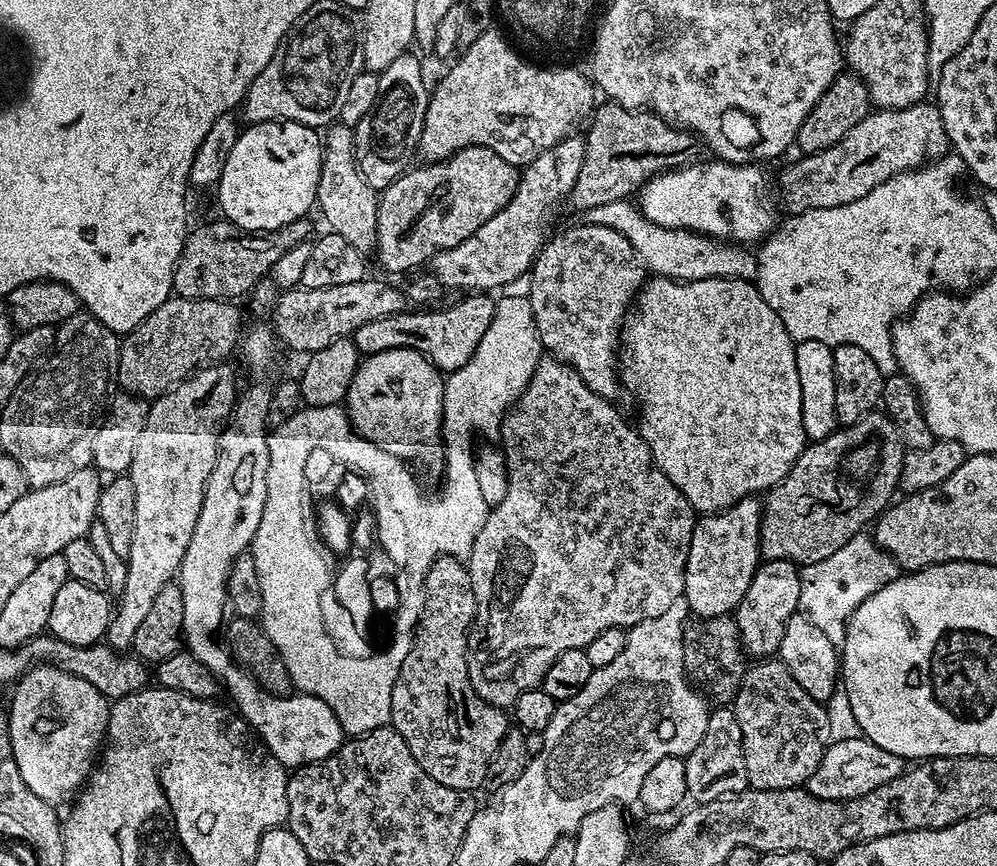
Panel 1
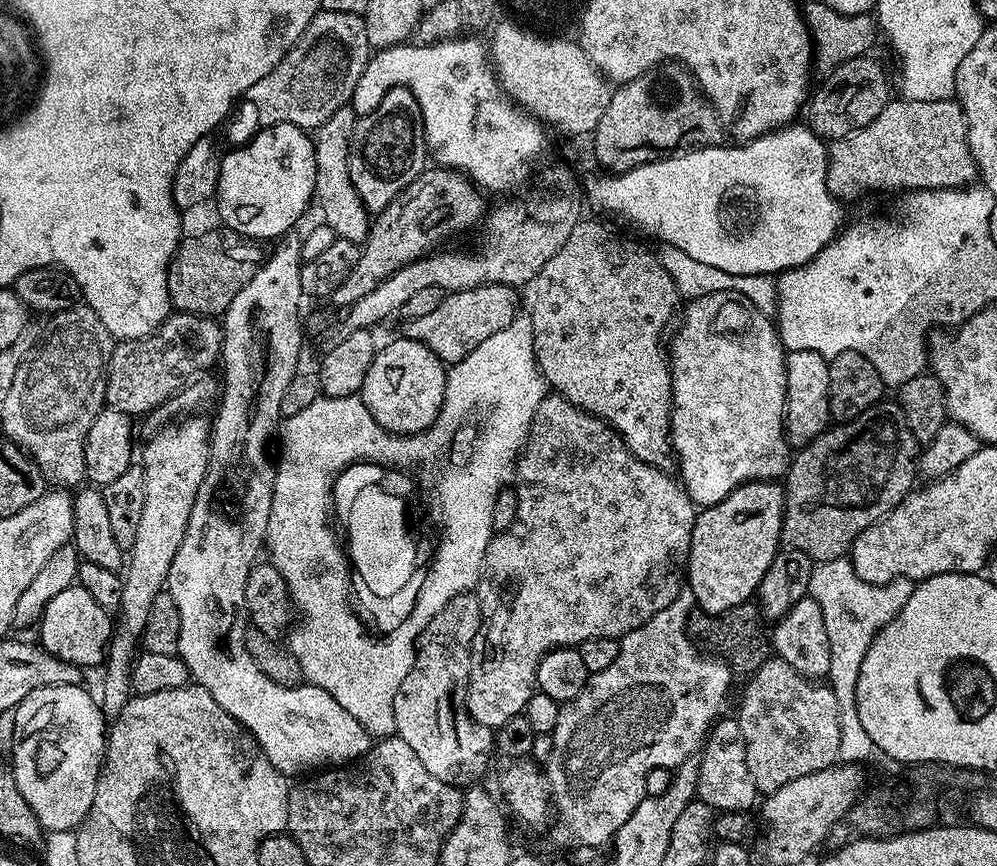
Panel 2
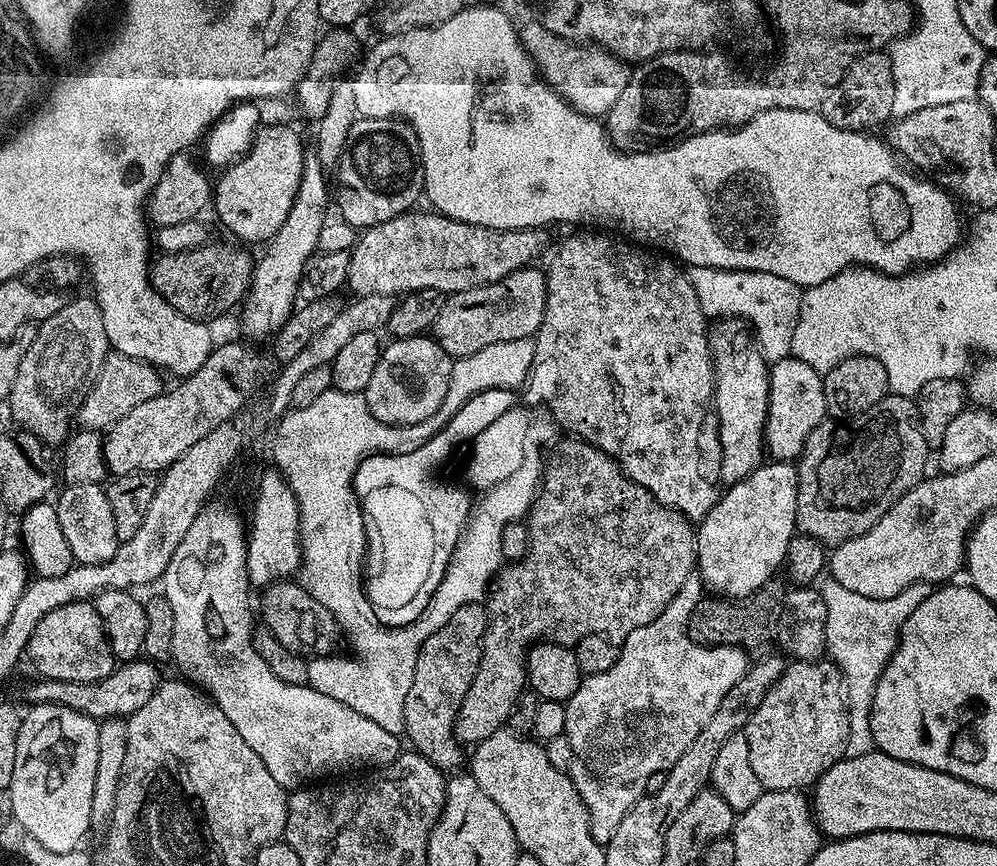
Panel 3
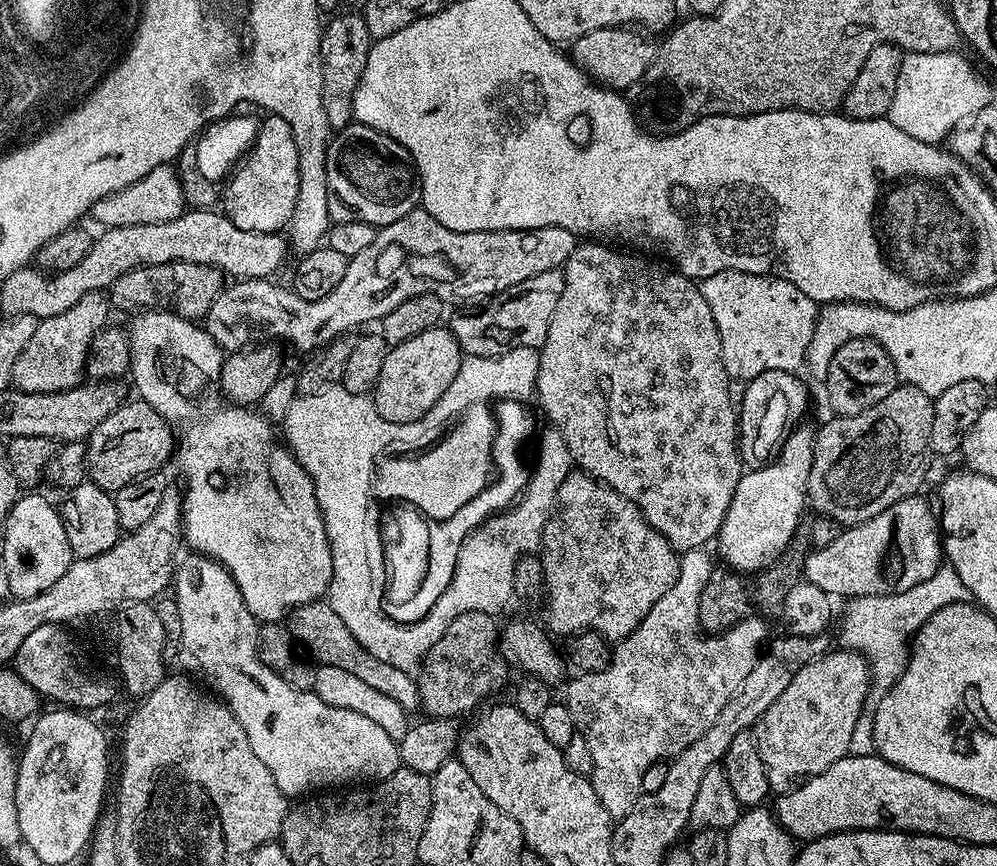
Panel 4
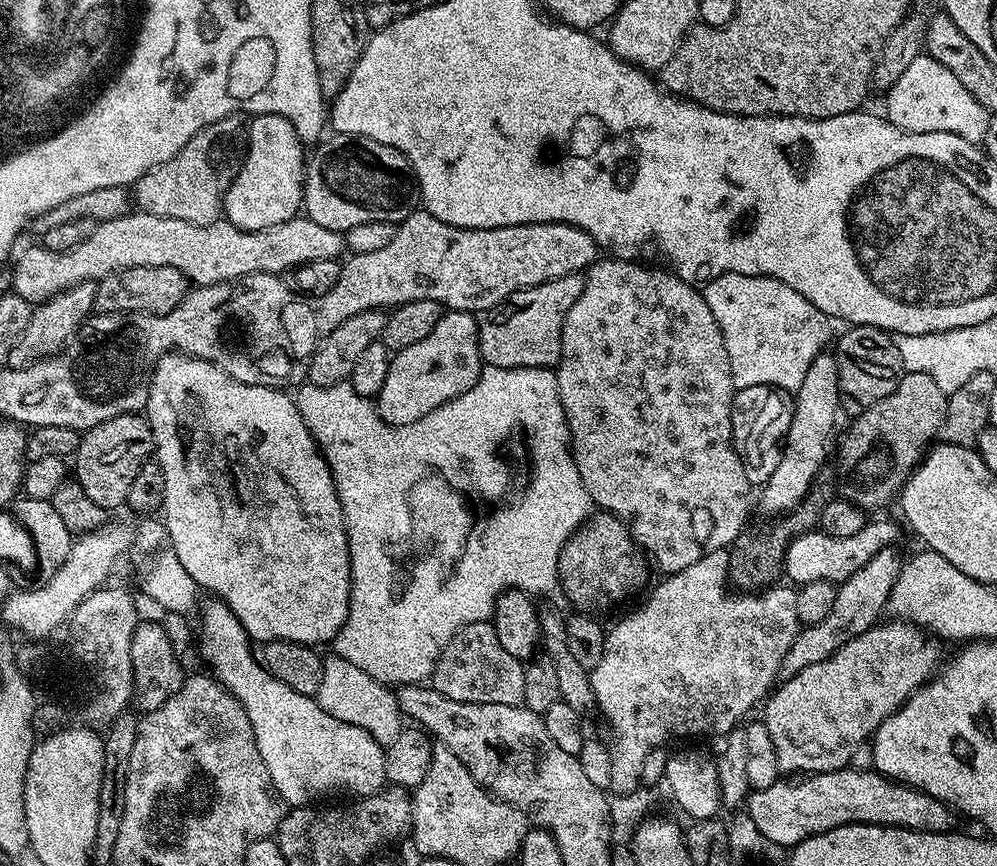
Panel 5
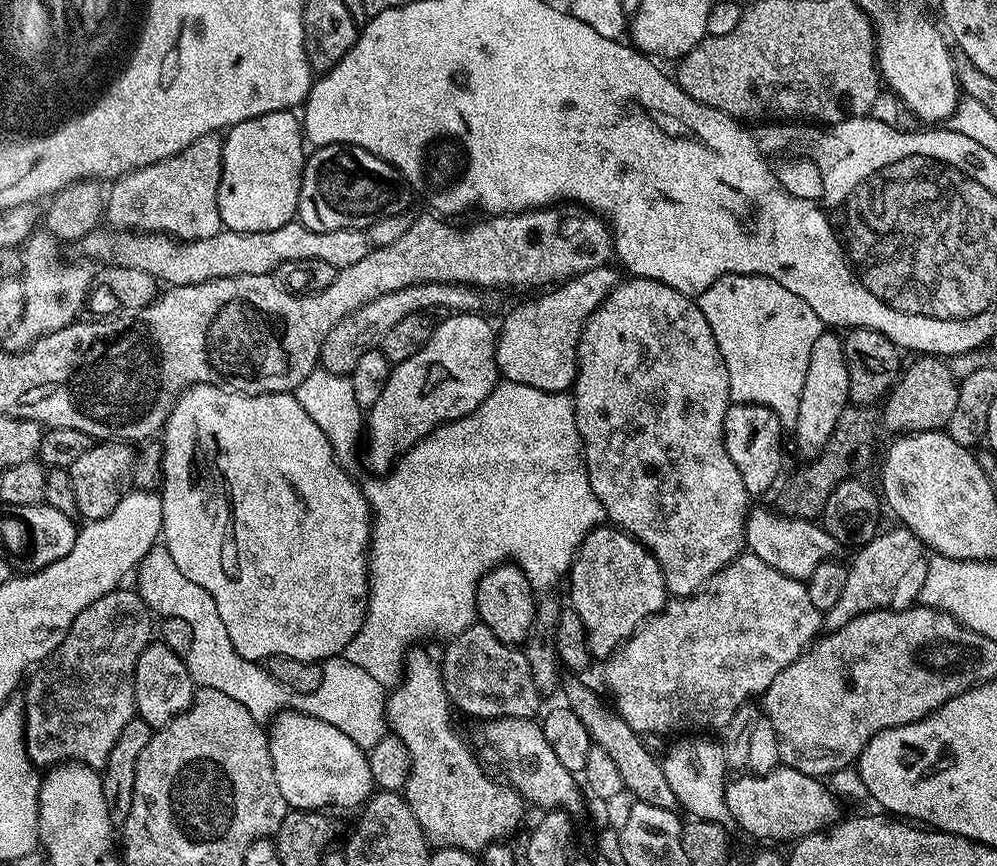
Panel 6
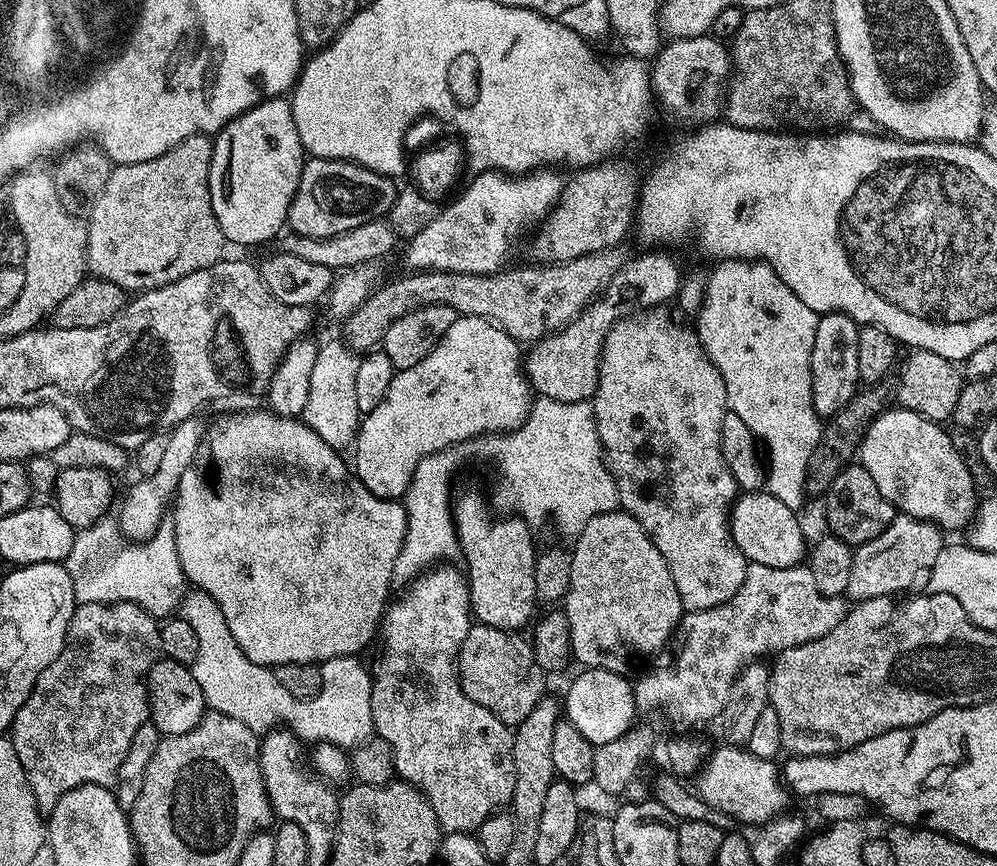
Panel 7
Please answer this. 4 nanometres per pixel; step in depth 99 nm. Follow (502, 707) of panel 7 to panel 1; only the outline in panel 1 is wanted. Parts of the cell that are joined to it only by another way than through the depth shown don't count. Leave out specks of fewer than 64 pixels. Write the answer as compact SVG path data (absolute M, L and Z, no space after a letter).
M447 554L437 556L424 573L424 608L420 612L420 623L416 625L412 649L406 654L406 662L402 662L402 670L398 670L390 698L391 727L402 734L418 766L422 766L422 770L426 770L434 782L442 782L442 786L463 792L472 792L487 781L490 758L494 758L494 750L498 750L510 727L509 713L486 703L470 682L468 638L475 618L474 590L470 586L470 574L465 561Z

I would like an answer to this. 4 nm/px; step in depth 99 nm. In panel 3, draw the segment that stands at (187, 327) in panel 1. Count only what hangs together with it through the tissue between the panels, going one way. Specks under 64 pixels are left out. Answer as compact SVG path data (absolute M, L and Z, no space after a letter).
M109 351L102 370L94 377L92 389L80 404L78 424L84 430L104 430L117 424L134 406L142 406L142 402L150 402L162 391L161 373L153 365L144 360L130 358L121 352Z

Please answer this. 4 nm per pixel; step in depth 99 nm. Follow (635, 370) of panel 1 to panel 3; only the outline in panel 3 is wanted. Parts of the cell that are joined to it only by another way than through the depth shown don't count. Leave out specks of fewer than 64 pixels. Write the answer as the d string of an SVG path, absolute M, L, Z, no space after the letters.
M724 318L710 328L712 366L716 374L714 420L720 423L720 476L725 485L737 484L766 460L764 427L768 421L768 370L760 345L749 325Z

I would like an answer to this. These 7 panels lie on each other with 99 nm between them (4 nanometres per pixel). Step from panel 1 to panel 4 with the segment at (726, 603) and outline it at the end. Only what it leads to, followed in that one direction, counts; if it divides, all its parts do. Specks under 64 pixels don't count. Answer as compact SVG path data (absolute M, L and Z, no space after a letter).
M798 426L789 434L776 459L741 475L718 537L720 556L724 559L721 561L727 567L755 574L785 555L804 508L806 512L810 466L814 462L814 432L811 427L804 427Z

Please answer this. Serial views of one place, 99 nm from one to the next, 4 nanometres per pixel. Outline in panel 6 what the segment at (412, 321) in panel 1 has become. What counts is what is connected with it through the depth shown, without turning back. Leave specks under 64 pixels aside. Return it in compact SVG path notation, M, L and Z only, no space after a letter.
M613 268L586 270L581 276L574 276L540 294L545 296L518 305L505 318L504 325L499 325L496 334L497 373L510 382L522 382L522 386L568 392L576 382L576 351L584 323L618 283L617 269Z

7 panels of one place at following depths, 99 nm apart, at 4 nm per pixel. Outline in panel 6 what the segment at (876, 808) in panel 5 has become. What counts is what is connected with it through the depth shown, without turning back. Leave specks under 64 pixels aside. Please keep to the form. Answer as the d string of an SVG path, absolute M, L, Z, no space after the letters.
M783 766L761 776L740 774L736 778L729 779L725 786L731 823L756 840L795 842L815 832L823 832L841 819L840 804L823 779Z

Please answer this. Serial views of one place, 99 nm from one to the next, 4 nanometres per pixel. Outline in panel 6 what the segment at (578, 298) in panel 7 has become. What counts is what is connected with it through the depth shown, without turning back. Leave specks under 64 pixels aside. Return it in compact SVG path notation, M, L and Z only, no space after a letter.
M422 282L414 286L402 286L402 290L393 290L390 294L382 294L382 298L374 298L374 302L366 302L366 306L358 306L330 334L326 334L326 342L322 342L319 367L325 368L339 376L351 377L354 365L362 358L362 354L377 351L380 343L406 318L415 312L447 310L449 313L475 312L483 313L485 293L470 284L447 284L446 282Z

